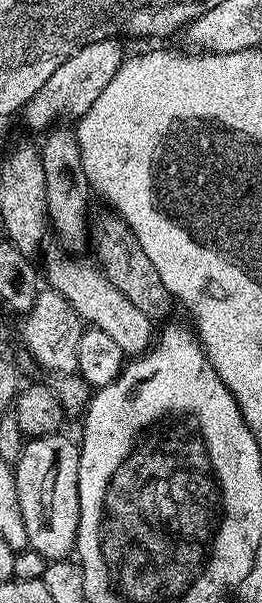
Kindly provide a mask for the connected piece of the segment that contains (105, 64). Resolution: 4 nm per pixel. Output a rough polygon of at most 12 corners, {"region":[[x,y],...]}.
{"region":[[117,39],[71,55],[31,95],[26,127],[91,111],[123,60]]}

